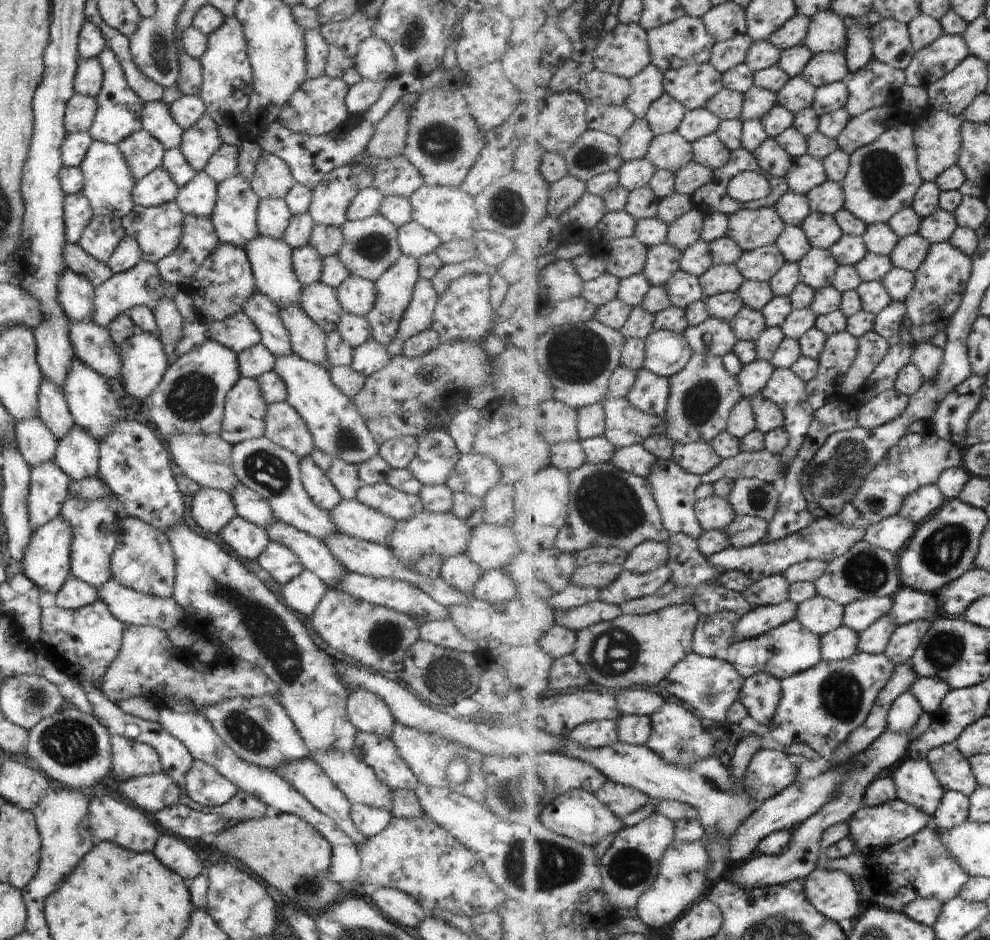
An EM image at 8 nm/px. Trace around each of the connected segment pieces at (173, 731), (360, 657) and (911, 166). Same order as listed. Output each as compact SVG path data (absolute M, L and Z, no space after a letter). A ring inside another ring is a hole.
M168 705L159 711L159 725L171 734L176 740L179 740L195 760L202 760L203 763L213 766L222 776L225 776L238 789L245 790L253 794L258 800L272 806L280 813L290 813L302 818L308 824L311 824L324 838L331 844L331 848L338 846L354 846L352 839L336 826L321 810L318 810L303 795L300 794L287 780L267 768L258 765L248 764L241 758L238 758L228 746L223 743L220 735L214 730L211 722L200 712L177 713Z
M328 588L316 610L309 616L318 636L332 648L340 650L345 659L358 662L376 673L403 670L403 656L408 647L419 639L419 623L411 616L358 600Z
M903 121L900 126L889 128L878 140L859 148L852 155L852 164L843 183L847 196L846 208L868 226L889 223L901 210L914 206L924 183L914 126Z

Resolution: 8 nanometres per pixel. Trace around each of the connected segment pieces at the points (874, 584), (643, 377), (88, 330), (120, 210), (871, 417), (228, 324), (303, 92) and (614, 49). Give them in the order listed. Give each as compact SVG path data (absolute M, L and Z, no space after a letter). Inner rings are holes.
M866 540L860 541L844 556L830 562L825 575L815 583L820 595L837 600L845 607L857 600L876 596L895 598L904 586L899 555L874 546Z
M646 368L639 372L637 383L627 396L645 413L666 418L671 406L672 383Z
M67 320L69 341L76 359L119 382L120 359L117 345L105 327L90 321Z
M94 141L88 147L80 168L84 177L84 186L81 191L89 200L94 216L106 215L122 218L133 209L131 190L136 181L133 180L131 170L128 168L121 150L118 150L115 144Z
M897 388L887 390L872 399L870 403L862 406L859 425L868 430L874 430L891 423L903 415L910 402L911 398L907 394L901 393Z
M237 312L227 319L204 321L207 327L207 338L223 344L235 353L246 350L261 342L261 334L256 325L244 314Z
M326 74L315 79L307 78L279 112L276 124L308 137L330 136L351 119L345 105L348 91L348 85L341 78L335 79Z
M620 23L618 28L606 34L599 42L595 52L595 66L605 73L624 76L633 79L648 65L652 65L651 44L649 43L649 30L641 24Z

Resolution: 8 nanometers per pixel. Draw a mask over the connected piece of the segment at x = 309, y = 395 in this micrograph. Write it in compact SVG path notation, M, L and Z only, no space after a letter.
M296 353L275 356L273 371L284 381L287 395L286 402L302 417L313 438L316 449L322 450L330 456L337 456L348 464L357 466L361 462L377 455L379 445L372 438L365 420L354 410L354 403L351 397L347 397L330 380L328 371L323 366L308 362L305 358Z

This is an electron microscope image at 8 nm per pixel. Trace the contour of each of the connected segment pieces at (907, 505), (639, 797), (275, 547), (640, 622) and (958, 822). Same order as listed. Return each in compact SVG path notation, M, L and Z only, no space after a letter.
M936 485L923 486L906 498L898 515L912 519L918 526L931 519L946 504L946 495Z
M610 780L595 795L622 818L630 816L650 802L650 797L641 790Z
M269 542L264 552L257 558L258 564L266 570L278 584L285 585L305 570L299 558L278 543Z
M694 603L673 604L655 613L647 615L622 615L613 621L602 621L579 632L579 644L576 658L584 665L592 682L602 684L606 688L619 691L632 687L662 685L675 668L694 652L694 634L700 622L701 614Z
M947 790L943 804L934 816L936 826L951 831L967 823L971 815L971 798L962 791Z

